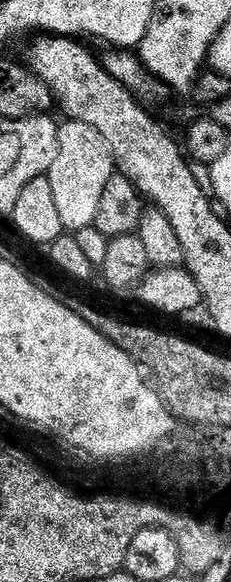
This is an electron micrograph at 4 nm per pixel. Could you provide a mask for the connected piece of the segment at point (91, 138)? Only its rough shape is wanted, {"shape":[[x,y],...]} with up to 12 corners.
{"shape":[[65,119],[47,178],[62,226],[95,225],[116,172],[98,130]]}

